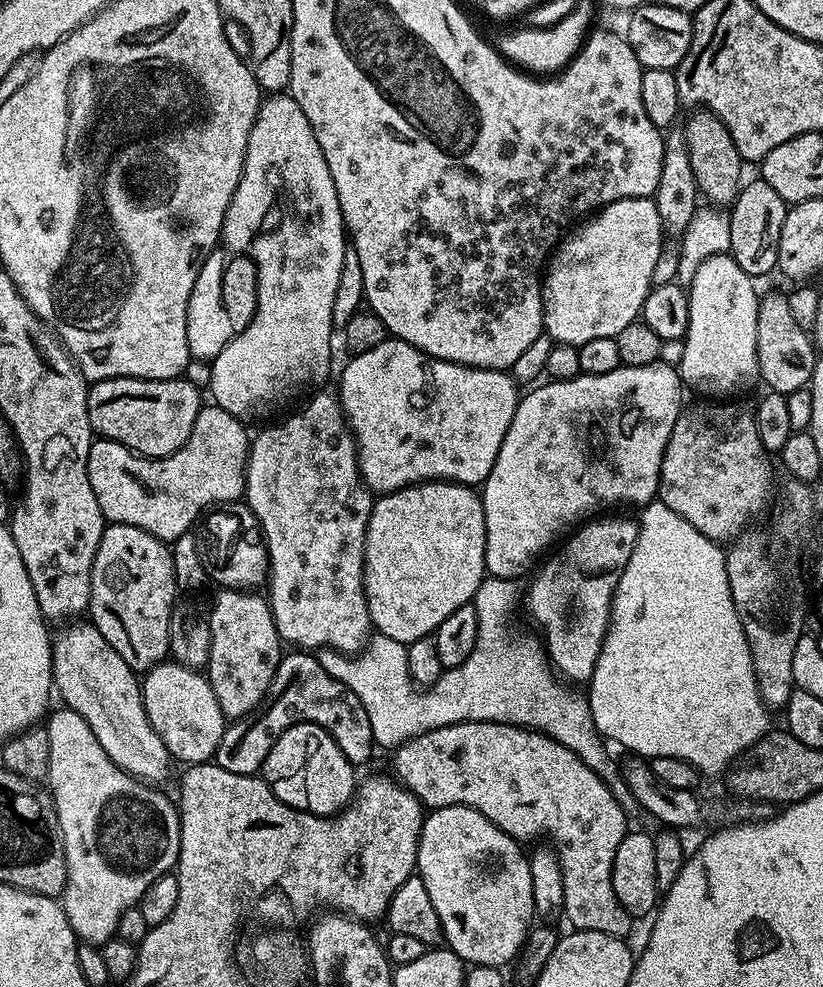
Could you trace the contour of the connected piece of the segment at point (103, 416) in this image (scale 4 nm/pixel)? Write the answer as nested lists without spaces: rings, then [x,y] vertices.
[[[119,376],[113,380],[97,380],[88,390],[88,417],[93,433],[105,440],[126,446],[137,456],[169,456],[181,448],[194,430],[194,418],[202,407],[201,389],[190,381],[139,380]]]

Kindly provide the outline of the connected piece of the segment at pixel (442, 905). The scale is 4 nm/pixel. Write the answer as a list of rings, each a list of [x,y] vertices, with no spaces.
[[[446,806],[429,811],[420,831],[416,872],[426,882],[434,910],[442,922],[447,947],[458,954],[465,965],[490,966],[503,969],[520,955],[528,933],[534,924],[536,907],[530,882],[528,856],[512,836],[508,836],[490,818],[466,806]]]

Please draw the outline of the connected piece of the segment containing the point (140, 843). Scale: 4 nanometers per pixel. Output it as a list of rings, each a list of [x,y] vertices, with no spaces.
[[[60,706],[57,707],[56,713],[53,711],[46,720],[46,731],[48,741],[50,742],[50,762],[48,763],[48,779],[47,787],[52,787],[50,791],[50,799],[52,807],[56,810],[58,818],[58,826],[60,827],[60,837],[62,838],[62,846],[64,847],[64,857],[66,858],[66,875],[64,876],[64,891],[62,893],[62,903],[64,913],[70,922],[70,926],[74,930],[77,941],[86,943],[91,946],[103,946],[105,942],[116,936],[116,927],[122,918],[122,914],[126,914],[131,908],[137,907],[140,899],[146,894],[146,890],[150,890],[150,886],[154,886],[154,882],[158,882],[158,878],[169,875],[175,869],[176,862],[180,858],[180,813],[177,805],[164,792],[159,792],[159,787],[153,786],[146,779],[132,775],[126,769],[122,769],[106,754],[106,750],[102,750],[102,746],[98,742],[98,738],[94,738],[94,734],[90,726],[86,726],[86,722],[74,710]]]

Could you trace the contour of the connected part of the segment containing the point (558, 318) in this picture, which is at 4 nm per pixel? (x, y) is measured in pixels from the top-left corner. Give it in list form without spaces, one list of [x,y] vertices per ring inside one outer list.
[[[643,196],[642,198],[628,198],[626,200],[619,200],[613,204],[608,204],[605,208],[599,209],[595,214],[589,215],[571,234],[565,235],[547,261],[546,271],[542,276],[540,297],[542,298],[542,306],[544,307],[544,332],[549,339],[557,345],[579,346],[586,342],[594,342],[594,338],[615,338],[624,327],[630,326],[630,322],[637,320],[641,315],[644,300],[647,298],[648,292],[653,288],[652,276],[656,273],[655,267],[658,265],[658,258],[664,248],[664,243],[662,242],[665,241],[665,238],[664,227],[658,218],[656,201],[647,196]]]

